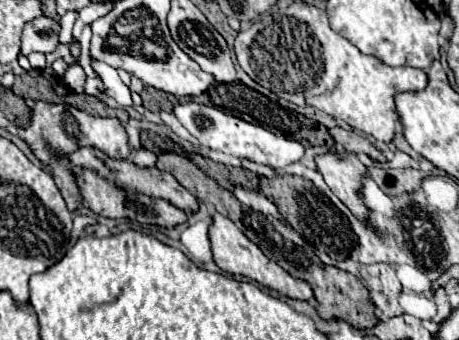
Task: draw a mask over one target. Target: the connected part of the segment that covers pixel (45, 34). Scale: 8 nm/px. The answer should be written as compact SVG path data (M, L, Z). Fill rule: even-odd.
M39 16L27 22L21 34L21 54L27 56L31 52L43 52L43 54L53 52L59 46L57 36L59 36L59 24L47 16Z

